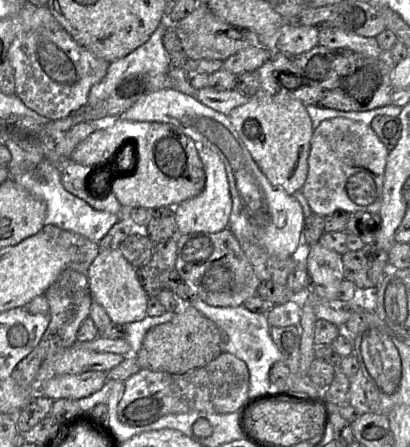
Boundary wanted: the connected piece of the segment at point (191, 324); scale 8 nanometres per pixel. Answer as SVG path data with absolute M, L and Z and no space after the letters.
M178 300L174 312L175 315L170 321L150 328L145 334L142 346L135 354L141 369L182 374L208 364L222 353L221 330L212 320L194 308L190 301Z

